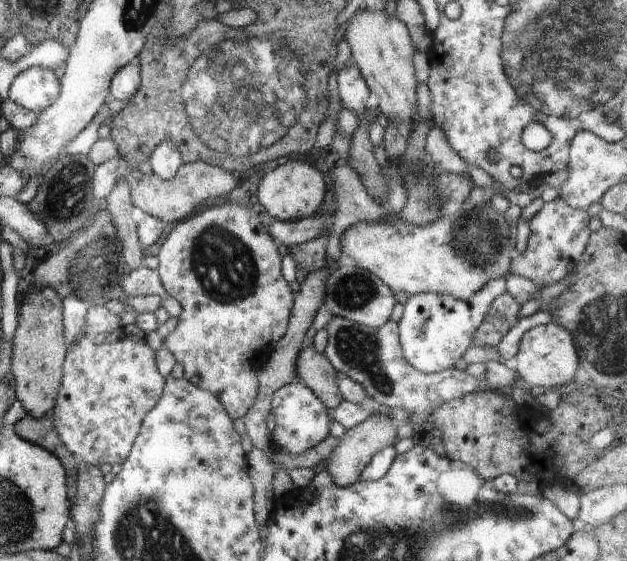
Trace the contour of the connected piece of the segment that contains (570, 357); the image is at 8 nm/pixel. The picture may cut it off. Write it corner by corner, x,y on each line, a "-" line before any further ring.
554,321
525,331
515,357
516,373
526,381
526,386
534,391
562,385
571,386
576,372
581,366
573,337
566,328

